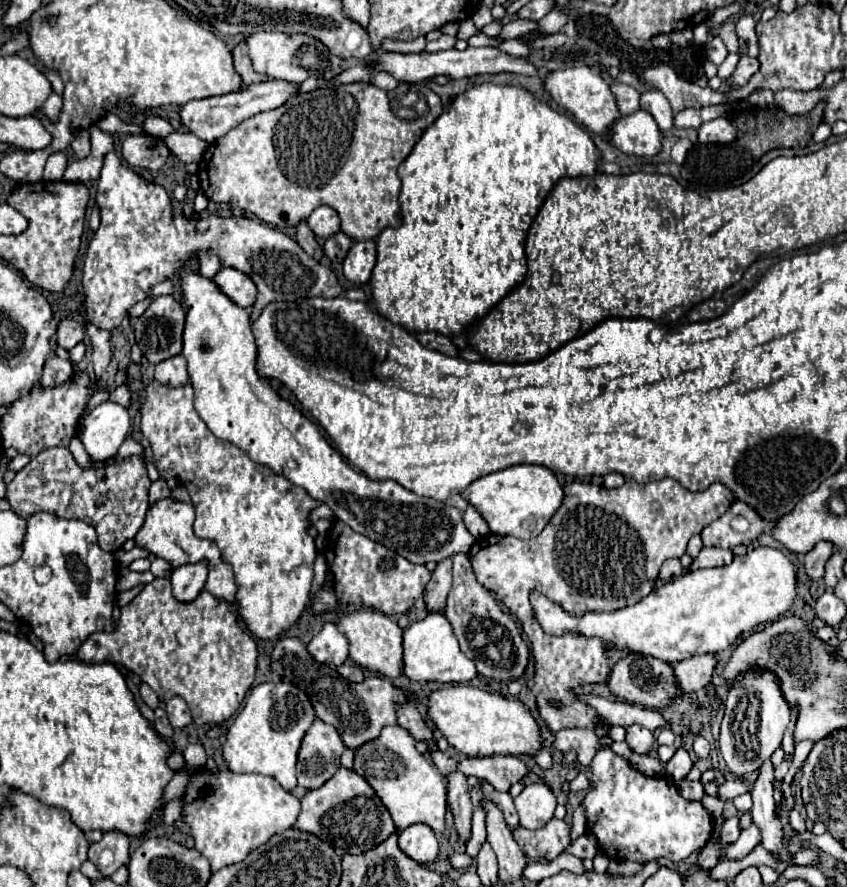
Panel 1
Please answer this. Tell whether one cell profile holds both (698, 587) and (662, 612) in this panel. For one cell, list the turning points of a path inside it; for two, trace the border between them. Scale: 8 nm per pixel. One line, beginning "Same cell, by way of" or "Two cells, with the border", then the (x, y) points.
Same cell, by way of (681, 604)

